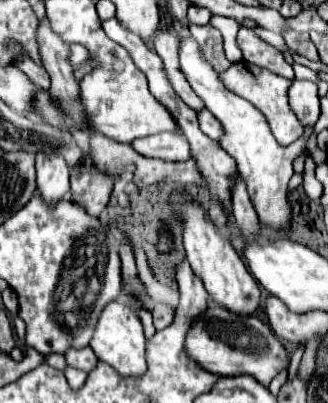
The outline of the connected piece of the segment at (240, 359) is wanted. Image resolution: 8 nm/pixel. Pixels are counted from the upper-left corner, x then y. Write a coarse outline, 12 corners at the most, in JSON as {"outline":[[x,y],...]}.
{"outline":[[219,305],[195,321],[187,353],[215,375],[269,385],[289,367],[257,317]]}

